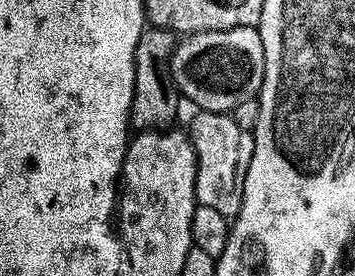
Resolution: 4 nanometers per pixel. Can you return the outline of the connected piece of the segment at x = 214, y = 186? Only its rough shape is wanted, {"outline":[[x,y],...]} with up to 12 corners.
{"outline":[[225,112],[194,113],[195,202],[241,210],[254,135]]}

